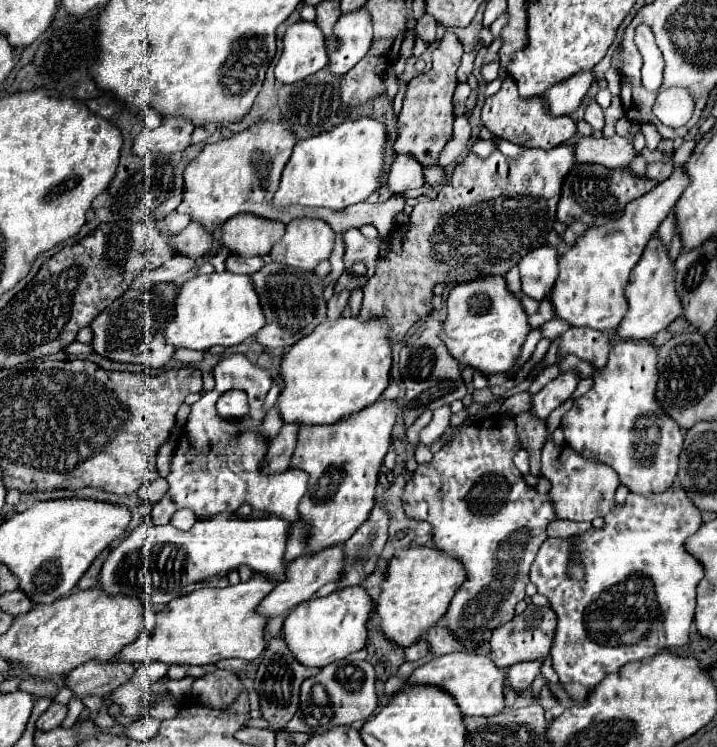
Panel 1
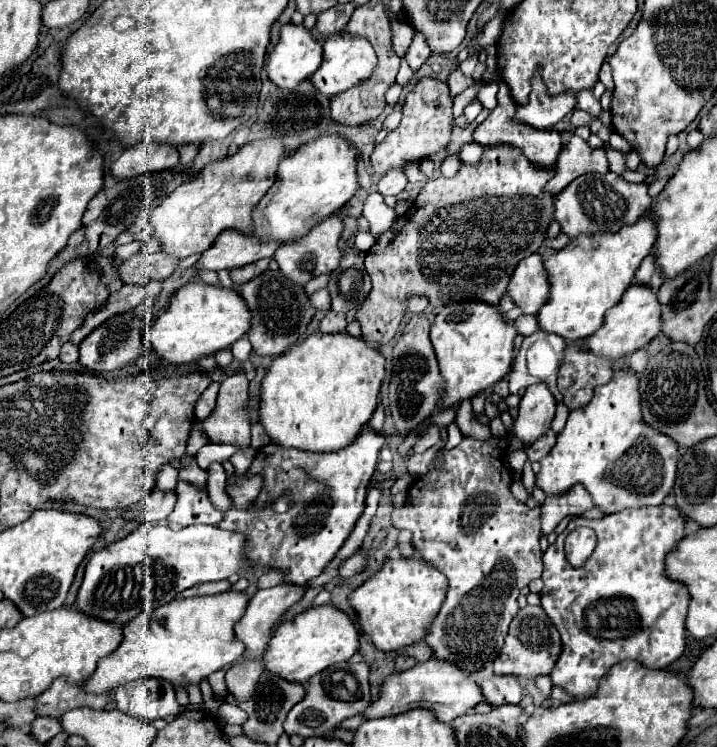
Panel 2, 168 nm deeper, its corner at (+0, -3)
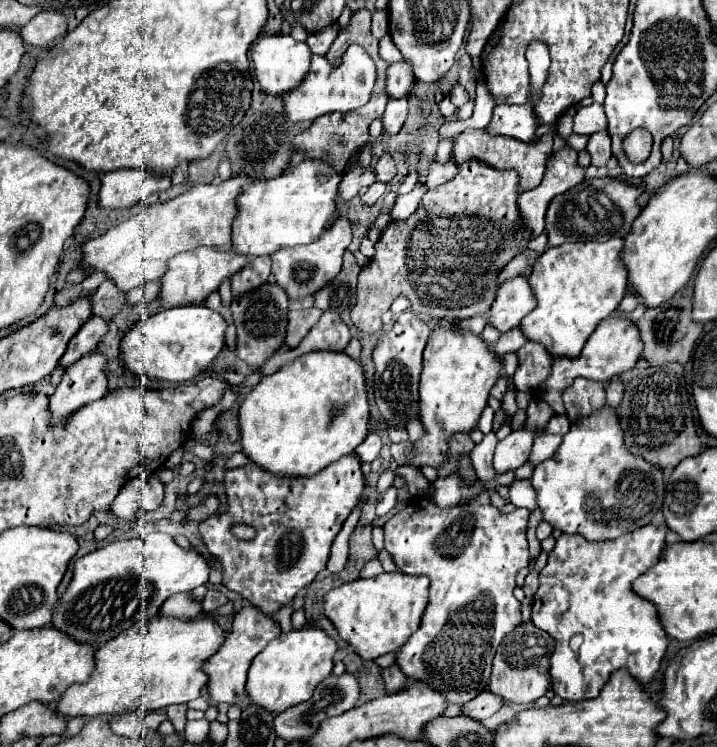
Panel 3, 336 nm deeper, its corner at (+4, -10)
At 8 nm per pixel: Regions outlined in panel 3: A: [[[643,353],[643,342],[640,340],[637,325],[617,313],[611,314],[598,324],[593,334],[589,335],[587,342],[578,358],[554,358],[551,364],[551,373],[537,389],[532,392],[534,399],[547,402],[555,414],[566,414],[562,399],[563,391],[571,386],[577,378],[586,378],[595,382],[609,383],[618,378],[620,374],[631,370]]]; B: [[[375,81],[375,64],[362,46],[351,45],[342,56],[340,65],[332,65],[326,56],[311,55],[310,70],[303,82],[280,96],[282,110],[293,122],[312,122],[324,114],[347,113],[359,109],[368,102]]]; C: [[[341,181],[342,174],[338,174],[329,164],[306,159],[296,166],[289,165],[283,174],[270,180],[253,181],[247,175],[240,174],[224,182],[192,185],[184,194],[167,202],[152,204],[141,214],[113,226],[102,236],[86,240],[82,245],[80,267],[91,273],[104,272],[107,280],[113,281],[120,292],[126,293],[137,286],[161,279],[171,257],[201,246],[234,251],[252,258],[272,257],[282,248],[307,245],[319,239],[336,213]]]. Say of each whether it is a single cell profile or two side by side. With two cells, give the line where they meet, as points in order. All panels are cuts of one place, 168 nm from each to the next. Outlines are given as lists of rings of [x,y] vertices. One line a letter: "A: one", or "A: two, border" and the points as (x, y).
A: one
B: one
C: two, border (253, 181), (235, 198), (236, 213), (231, 223), (230, 233), (232, 250)

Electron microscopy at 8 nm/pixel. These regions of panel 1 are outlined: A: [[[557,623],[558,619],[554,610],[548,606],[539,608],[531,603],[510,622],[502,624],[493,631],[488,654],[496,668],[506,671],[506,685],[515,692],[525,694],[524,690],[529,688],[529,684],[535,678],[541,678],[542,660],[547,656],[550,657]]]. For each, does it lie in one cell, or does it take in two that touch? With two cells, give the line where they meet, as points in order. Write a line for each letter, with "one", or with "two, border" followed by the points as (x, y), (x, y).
A: two, border (541, 660), (534, 659), (529, 662), (513, 663), (504, 669)

